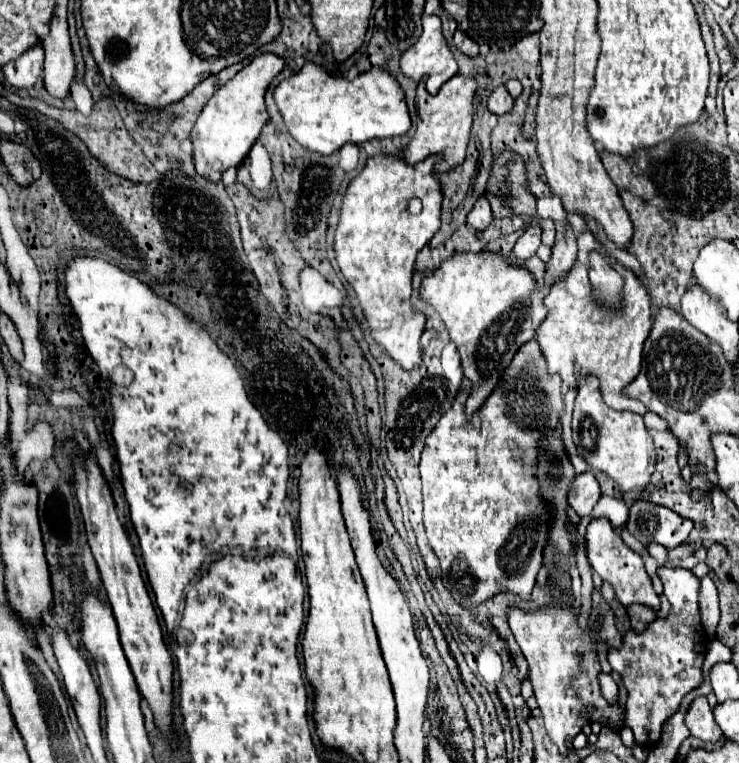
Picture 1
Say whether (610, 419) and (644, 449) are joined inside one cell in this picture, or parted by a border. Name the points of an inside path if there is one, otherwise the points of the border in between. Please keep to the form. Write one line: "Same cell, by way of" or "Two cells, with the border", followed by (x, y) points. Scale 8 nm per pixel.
Same cell, by way of (624, 432)

